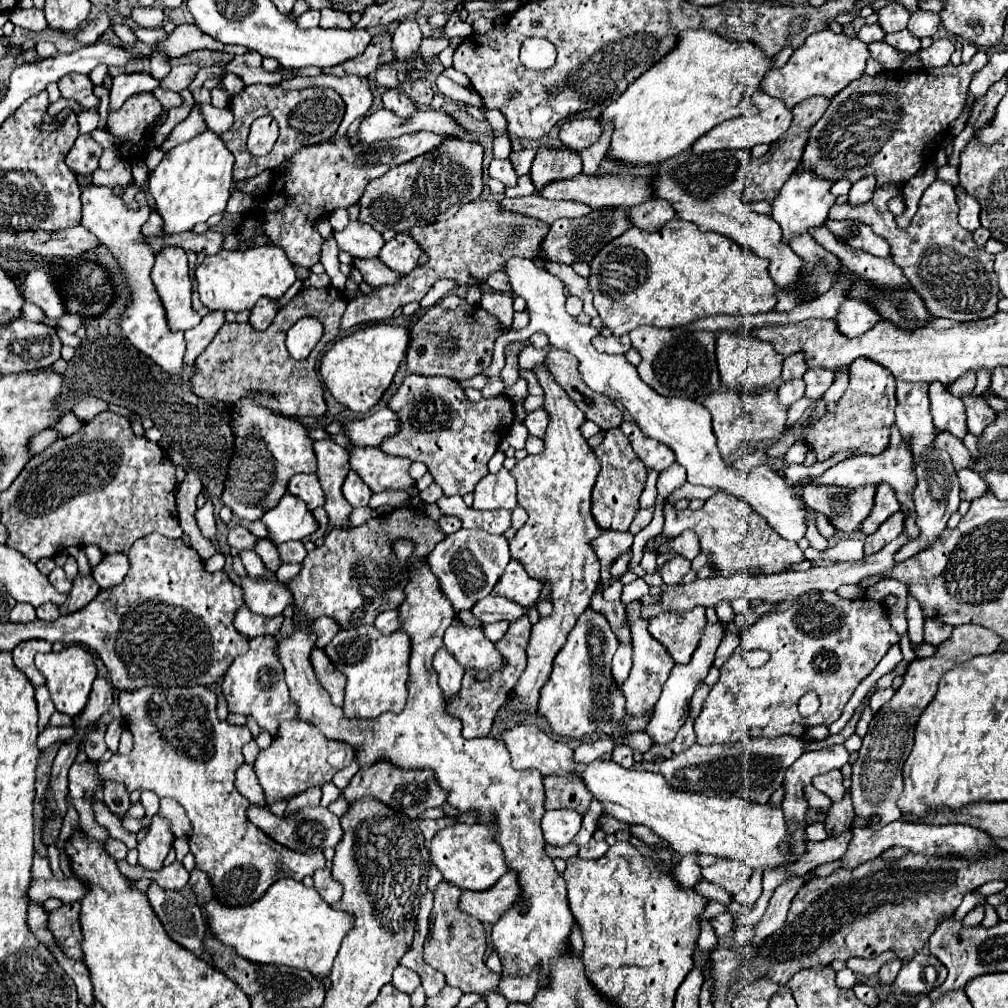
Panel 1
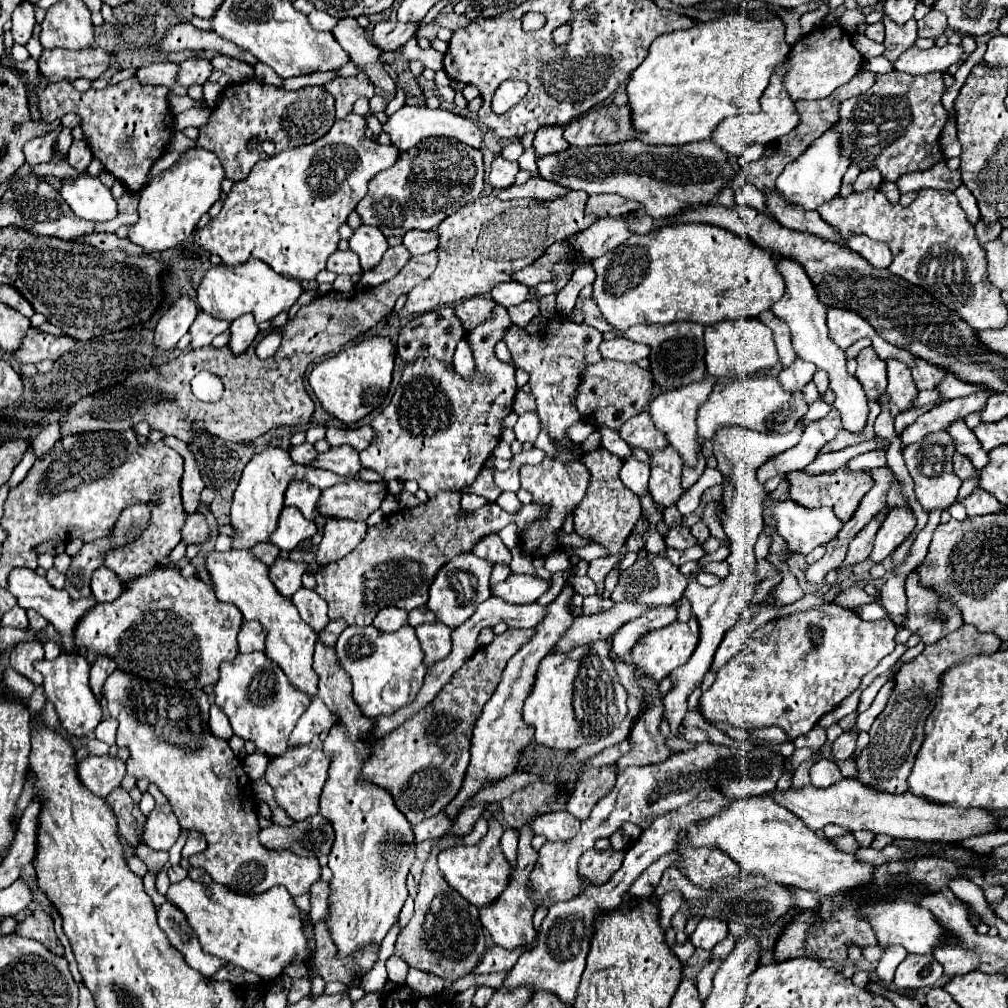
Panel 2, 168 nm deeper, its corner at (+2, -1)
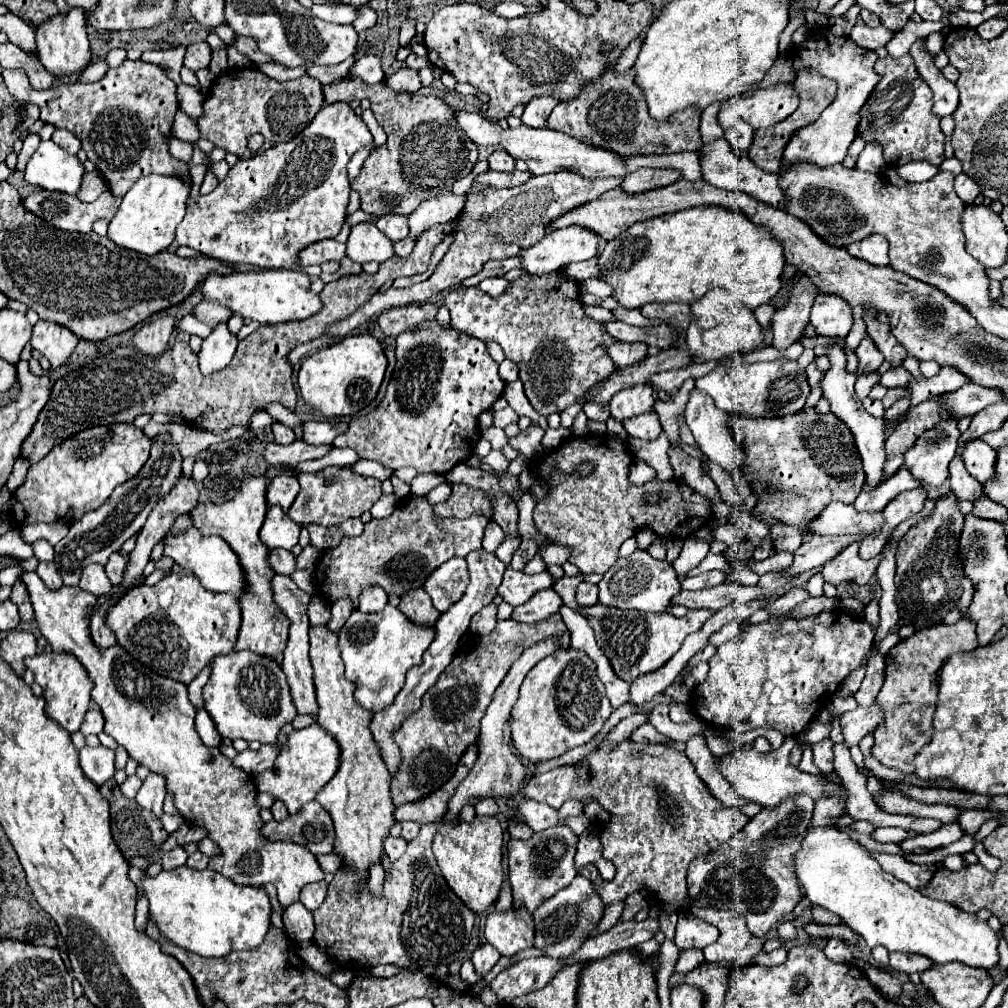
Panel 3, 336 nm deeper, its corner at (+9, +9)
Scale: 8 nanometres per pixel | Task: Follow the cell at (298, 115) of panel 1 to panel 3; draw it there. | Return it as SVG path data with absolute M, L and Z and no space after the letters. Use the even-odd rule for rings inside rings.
M257 68L227 70L215 80L211 94L203 104L205 114L197 120L197 124L201 138L211 140L215 146L225 148L237 158L251 158L253 154L257 154L247 146L251 134L263 134L265 150L279 142L289 142L299 136L299 132L307 128L307 124L311 124L321 106L321 82L307 74L297 80L277 82Z

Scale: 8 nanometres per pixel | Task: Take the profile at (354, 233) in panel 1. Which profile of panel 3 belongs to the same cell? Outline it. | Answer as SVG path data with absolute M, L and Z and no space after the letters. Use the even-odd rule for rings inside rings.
M361 222L351 226L345 254L359 264L365 264L369 260L381 264L395 256L393 242L373 222Z

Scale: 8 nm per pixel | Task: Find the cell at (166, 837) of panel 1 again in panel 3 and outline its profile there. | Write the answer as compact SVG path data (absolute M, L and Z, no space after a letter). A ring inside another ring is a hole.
M149 774L135 796L139 806L151 810L155 816L163 814L163 798L165 798L165 778L161 774Z

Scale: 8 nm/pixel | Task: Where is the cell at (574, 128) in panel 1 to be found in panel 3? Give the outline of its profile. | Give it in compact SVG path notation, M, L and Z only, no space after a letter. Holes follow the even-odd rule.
M615 64L605 68L605 72L583 86L581 94L573 100L559 102L551 116L547 118L547 128L565 132L571 138L577 138L585 144L597 148L615 148L621 156L631 154L673 154L673 152L699 152L701 134L699 134L701 110L687 108L675 112L669 120L655 120L647 112L645 96L635 84L635 68L625 70L623 74L615 72Z

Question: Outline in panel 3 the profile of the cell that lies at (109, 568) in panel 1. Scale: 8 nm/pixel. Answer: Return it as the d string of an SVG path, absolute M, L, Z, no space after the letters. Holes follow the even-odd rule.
M91 564L91 566L87 566L87 570L83 570L79 588L87 590L95 596L107 596L111 592L113 584L111 584L111 580L107 580L105 568L101 564Z

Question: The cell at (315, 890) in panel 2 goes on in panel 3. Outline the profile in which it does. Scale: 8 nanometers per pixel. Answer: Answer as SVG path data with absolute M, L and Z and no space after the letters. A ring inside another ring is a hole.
M321 880L321 882L315 882L315 884L307 884L307 888L303 888L301 902L309 912L313 912L323 904L325 896L327 896L327 882Z

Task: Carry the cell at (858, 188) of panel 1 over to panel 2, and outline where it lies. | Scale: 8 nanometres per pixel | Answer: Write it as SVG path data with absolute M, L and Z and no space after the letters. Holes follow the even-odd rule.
M864 170L854 182L854 192L860 194L870 188L880 188L880 184L882 184L882 176L878 174L878 170Z

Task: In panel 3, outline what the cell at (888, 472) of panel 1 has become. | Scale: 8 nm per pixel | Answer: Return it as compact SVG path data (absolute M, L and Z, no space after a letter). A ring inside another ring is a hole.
M967 382L957 392L943 396L943 404L951 408L951 416L955 418L975 416L975 412L981 412L983 408L997 404L1001 400L1005 400L1005 396L999 388L987 388L987 386L979 386L973 382Z

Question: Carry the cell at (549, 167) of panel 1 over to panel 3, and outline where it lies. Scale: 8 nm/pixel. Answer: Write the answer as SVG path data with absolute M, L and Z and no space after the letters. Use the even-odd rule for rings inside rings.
M537 96L537 98L533 98L531 102L525 104L521 122L525 126L531 126L531 128L539 128L539 126L543 128L545 120L551 114L551 110L555 108L555 104L559 104L559 100L555 100L551 96Z

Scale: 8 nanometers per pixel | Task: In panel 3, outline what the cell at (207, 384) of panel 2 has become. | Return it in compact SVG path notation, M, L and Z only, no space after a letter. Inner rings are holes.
M219 324L217 328L213 328L211 336L203 340L201 352L197 354L201 374L207 376L223 370L231 362L235 348L237 348L237 336L229 332L227 324Z

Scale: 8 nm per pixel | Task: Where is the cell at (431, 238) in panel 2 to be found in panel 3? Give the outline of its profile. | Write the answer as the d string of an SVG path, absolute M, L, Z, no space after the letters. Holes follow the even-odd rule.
M443 194L435 196L431 200L425 200L411 216L409 216L409 228L411 238L417 238L423 230L427 230L433 224L445 224L461 214L465 208L467 196L455 196L455 194Z

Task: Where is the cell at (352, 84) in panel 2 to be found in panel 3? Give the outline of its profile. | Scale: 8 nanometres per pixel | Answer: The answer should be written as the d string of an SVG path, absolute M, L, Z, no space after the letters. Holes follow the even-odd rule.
M367 54L363 58L359 58L353 68L351 68L351 78L363 78L367 84L377 84L379 80L385 78L383 70L381 70L381 62L379 62L379 56L373 56L373 54Z

